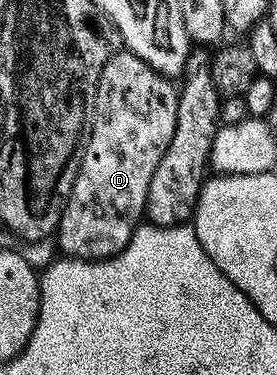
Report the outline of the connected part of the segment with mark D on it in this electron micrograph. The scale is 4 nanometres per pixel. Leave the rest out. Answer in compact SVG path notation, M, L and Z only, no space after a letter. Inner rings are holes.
M120 50L115 56L108 58L108 62L100 74L98 91L92 97L92 119L89 121L88 135L84 140L82 161L78 163L78 173L74 179L70 197L68 197L65 206L62 208L62 217L58 223L56 248L63 257L73 258L75 260L106 260L110 256L119 256L124 250L124 246L128 246L134 229L143 223L144 213L146 211L146 199L148 198L148 186L152 182L152 174L156 174L156 166L160 166L160 158L164 158L164 150L168 150L168 146L172 142L172 134L176 130L178 88L170 84L173 83L167 77L152 71L148 66L148 62L144 62L136 54L132 54L128 50Z

